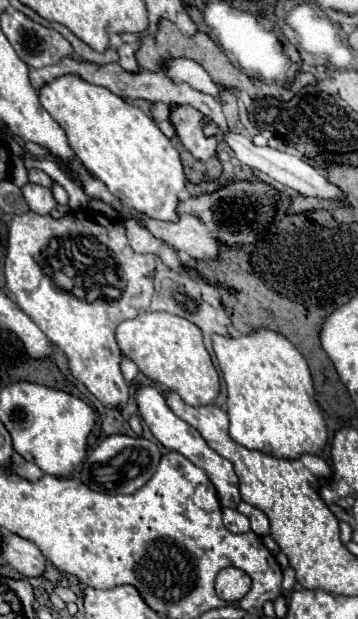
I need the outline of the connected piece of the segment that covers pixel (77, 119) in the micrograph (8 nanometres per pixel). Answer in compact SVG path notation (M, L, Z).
M65 74L43 84L39 88L39 102L65 130L67 142L75 152L75 158L91 176L95 176L107 186L107 190L123 204L123 208L147 214L155 220L177 220L177 194L185 188L185 174L179 160L179 152L141 108L103 86L85 82L77 74Z

